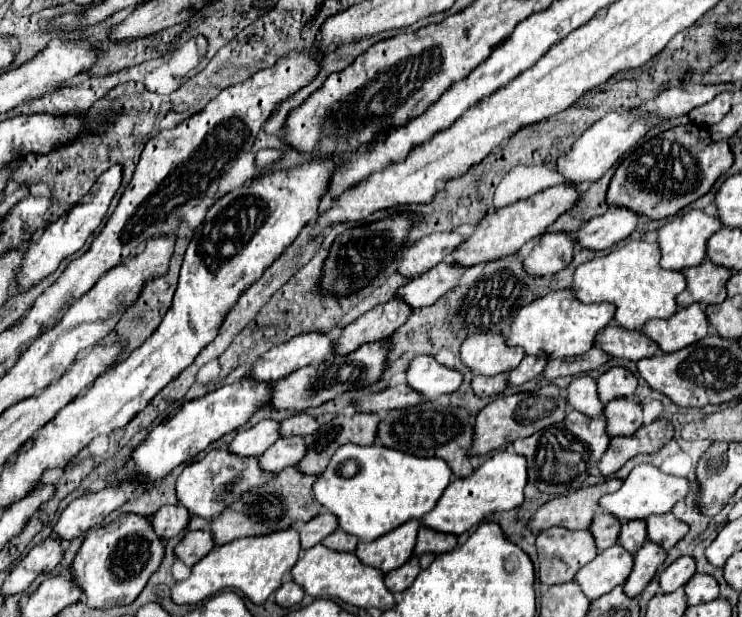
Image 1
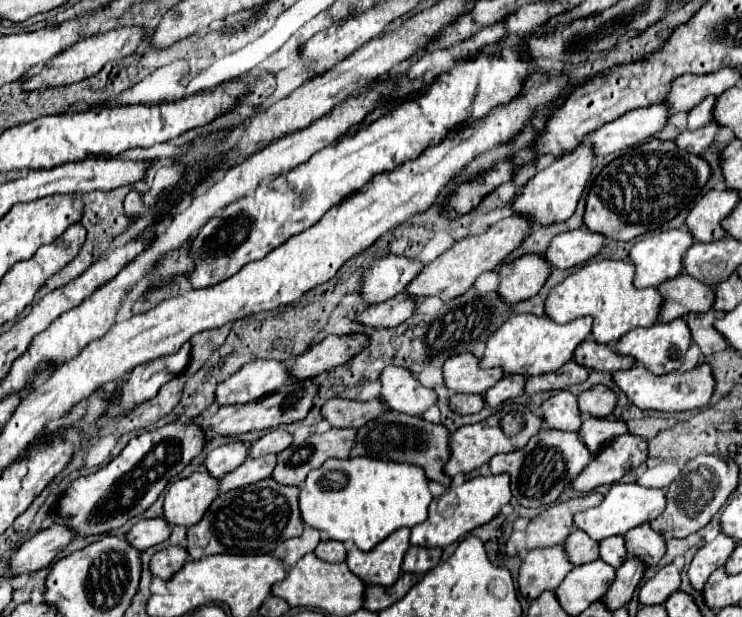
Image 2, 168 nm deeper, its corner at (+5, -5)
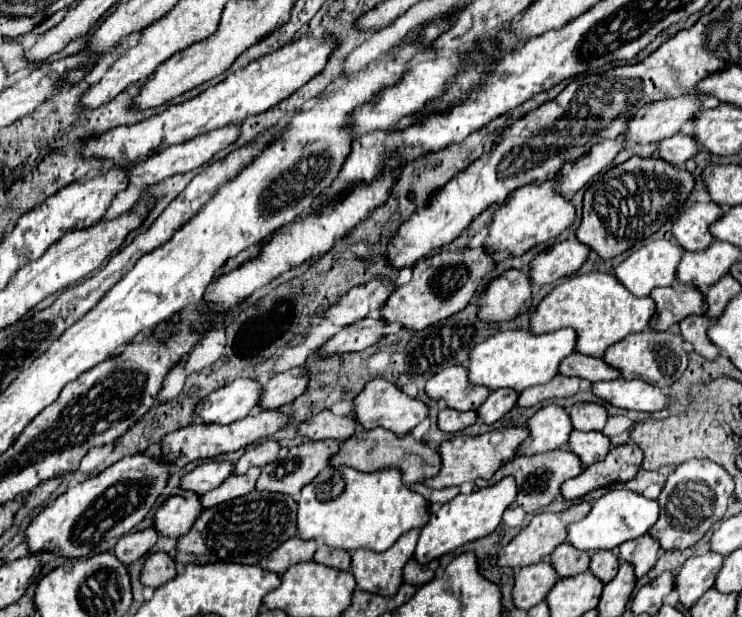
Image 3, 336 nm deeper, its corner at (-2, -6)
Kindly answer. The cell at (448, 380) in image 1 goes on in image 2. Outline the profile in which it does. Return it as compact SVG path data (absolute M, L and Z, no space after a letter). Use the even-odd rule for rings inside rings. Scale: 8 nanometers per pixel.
M396 365L384 367L380 375L380 399L390 411L400 411L406 415L422 415L428 407L436 403L436 393L418 383L418 379Z

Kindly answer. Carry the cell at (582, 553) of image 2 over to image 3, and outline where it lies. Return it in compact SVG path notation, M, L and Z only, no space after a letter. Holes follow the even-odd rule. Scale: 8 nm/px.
M569 542L561 544L551 554L551 566L559 572L561 578L577 576L581 572L587 572L589 570L589 562L591 562L591 554L583 552L583 550L577 550Z

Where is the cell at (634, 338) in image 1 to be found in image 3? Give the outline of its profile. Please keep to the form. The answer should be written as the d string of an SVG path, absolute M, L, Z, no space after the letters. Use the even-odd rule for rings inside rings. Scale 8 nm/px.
M573 352L571 356L567 356L561 362L559 372L565 376L579 376L589 382L615 380L621 376L621 372L617 368L605 364L603 358L595 358L595 356L587 356L587 354L579 354L579 352Z

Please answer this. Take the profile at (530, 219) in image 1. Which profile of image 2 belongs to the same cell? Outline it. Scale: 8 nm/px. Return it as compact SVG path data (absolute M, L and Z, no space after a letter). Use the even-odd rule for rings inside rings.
M508 215L506 219L502 219L494 227L490 227L486 233L476 235L476 237L464 237L464 239L456 241L448 251L444 251L430 265L424 267L420 271L420 275L416 275L416 279L412 279L412 283L408 283L404 293L408 297L412 297L414 301L422 301L430 295L436 295L442 301L464 295L484 271L492 271L522 243L522 239L528 235L530 227L532 225L528 223L526 217Z

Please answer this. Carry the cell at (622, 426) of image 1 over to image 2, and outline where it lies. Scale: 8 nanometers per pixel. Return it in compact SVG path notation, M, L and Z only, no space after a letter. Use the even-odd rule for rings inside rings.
M590 415L582 417L582 427L578 431L580 439L588 447L588 451L592 451L592 455L596 455L602 449L602 445L608 445L612 439L616 439L624 433L628 433L624 421L596 419L596 417L590 417Z

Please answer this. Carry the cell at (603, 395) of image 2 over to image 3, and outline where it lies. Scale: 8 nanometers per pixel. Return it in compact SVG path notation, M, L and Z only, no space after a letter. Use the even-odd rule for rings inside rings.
M579 402L571 408L571 422L575 430L603 430L607 424L607 410L603 404Z

